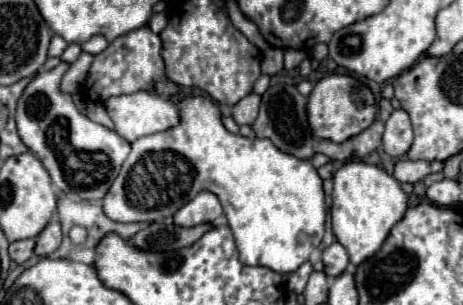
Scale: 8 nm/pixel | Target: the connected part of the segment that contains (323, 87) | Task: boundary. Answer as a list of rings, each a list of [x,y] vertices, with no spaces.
[[[331,74],[319,80],[309,96],[309,124],[313,128],[313,136],[317,138],[329,138],[333,142],[343,142],[365,128],[369,128],[377,114],[377,104],[373,98],[373,92],[359,84],[349,74]]]

